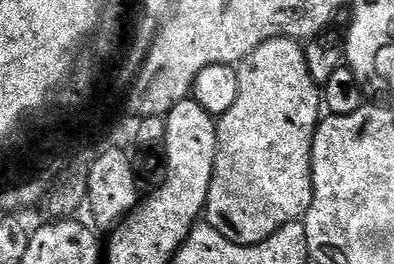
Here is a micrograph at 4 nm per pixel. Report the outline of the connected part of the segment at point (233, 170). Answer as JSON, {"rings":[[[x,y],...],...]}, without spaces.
{"rings":[[[271,38],[263,42],[247,58],[243,58],[240,64],[236,65],[237,77],[239,78],[239,95],[235,97],[235,102],[227,114],[223,114],[217,120],[217,153],[215,154],[215,170],[211,178],[211,190],[207,194],[205,211],[203,213],[204,223],[211,225],[223,238],[227,238],[233,244],[258,244],[275,230],[279,230],[288,224],[296,224],[304,217],[305,211],[311,206],[313,197],[313,139],[317,133],[319,115],[317,116],[317,107],[320,109],[323,104],[323,92],[319,85],[311,78],[311,70],[307,70],[307,58],[302,41],[292,40],[291,38]]]}

